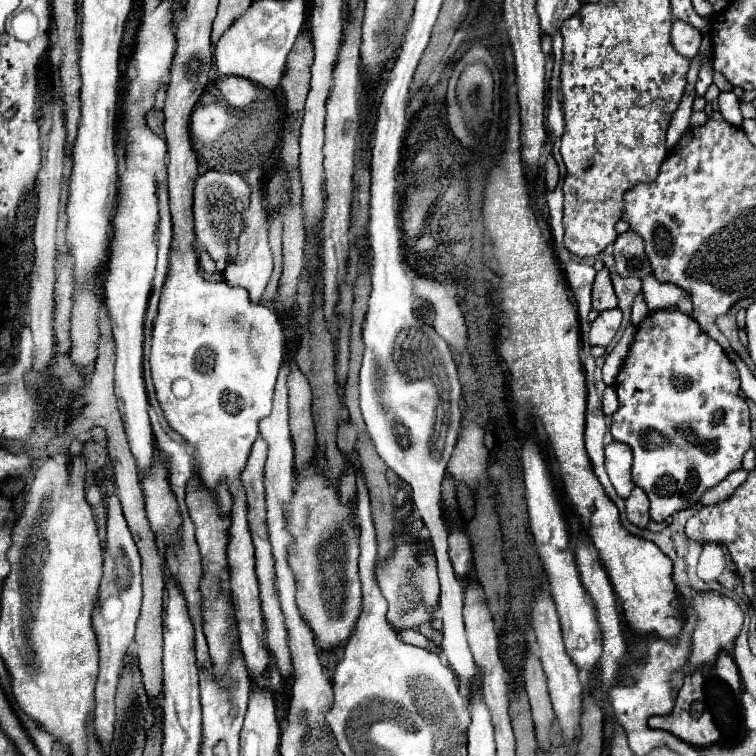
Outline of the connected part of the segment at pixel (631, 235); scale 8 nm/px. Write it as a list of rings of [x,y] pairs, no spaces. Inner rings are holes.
[[[634,231],[622,233],[614,243],[616,271],[622,277],[646,277],[652,273],[648,257],[644,253],[644,241]]]

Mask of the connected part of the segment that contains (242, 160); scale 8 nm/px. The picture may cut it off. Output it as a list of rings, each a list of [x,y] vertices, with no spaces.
[[[223,76],[204,87],[198,101],[198,113],[192,121],[192,147],[200,165],[212,171],[244,175],[264,165],[278,143],[280,131],[282,113],[274,91],[242,77]]]

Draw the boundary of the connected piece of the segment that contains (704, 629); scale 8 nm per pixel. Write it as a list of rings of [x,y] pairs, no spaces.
[[[704,593],[704,595],[696,595],[694,597],[694,607],[700,615],[696,631],[694,631],[694,643],[692,643],[692,657],[690,657],[690,673],[696,671],[696,667],[702,665],[712,665],[716,663],[716,655],[720,651],[732,653],[734,641],[740,635],[742,623],[744,623],[744,613],[738,607],[736,601],[732,601],[730,597],[724,597],[720,593]]]

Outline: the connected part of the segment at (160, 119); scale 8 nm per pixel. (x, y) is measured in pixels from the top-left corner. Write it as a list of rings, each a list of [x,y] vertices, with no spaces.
[[[154,108],[147,117],[147,125],[156,134],[162,133],[162,128],[164,126],[164,114],[162,110]]]

